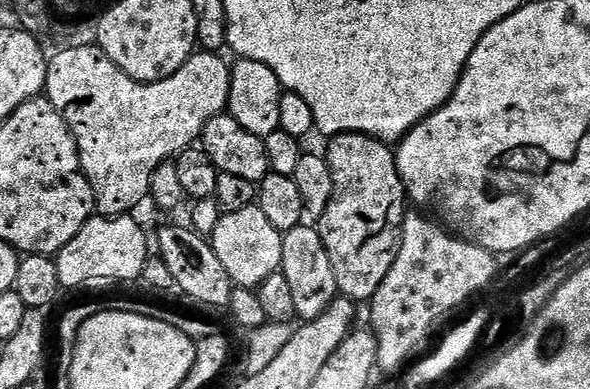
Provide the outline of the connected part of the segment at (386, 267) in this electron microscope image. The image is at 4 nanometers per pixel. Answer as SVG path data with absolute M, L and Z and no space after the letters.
M338 134L331 139L326 149L328 167L334 180L334 188L323 221L332 222L335 230L327 231L330 264L334 270L337 291L355 302L371 301L383 280L389 275L396 262L396 252L403 238L406 195L404 185L398 176L398 164L393 147L387 142L379 142L369 134Z

